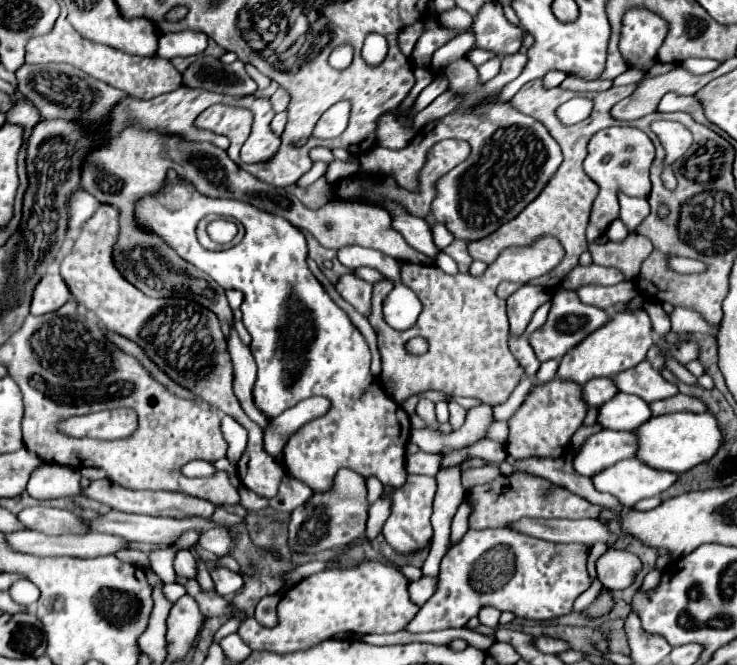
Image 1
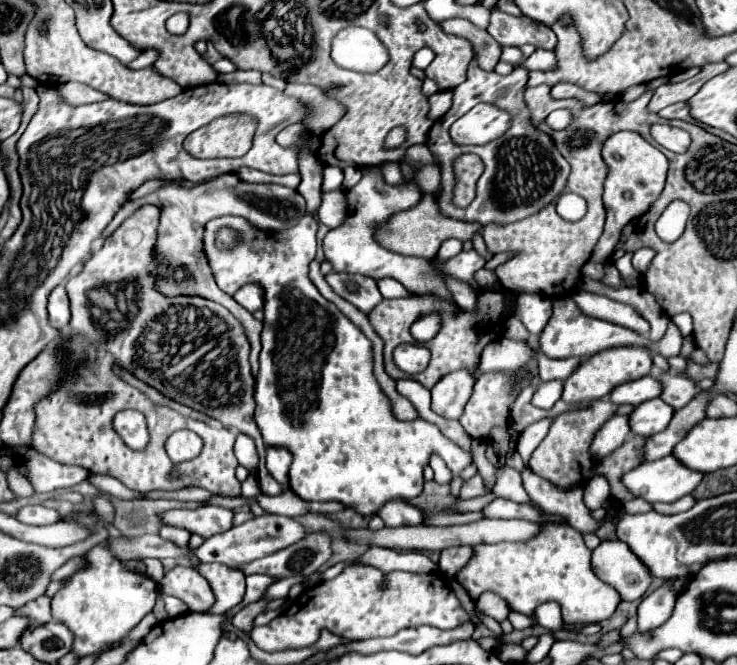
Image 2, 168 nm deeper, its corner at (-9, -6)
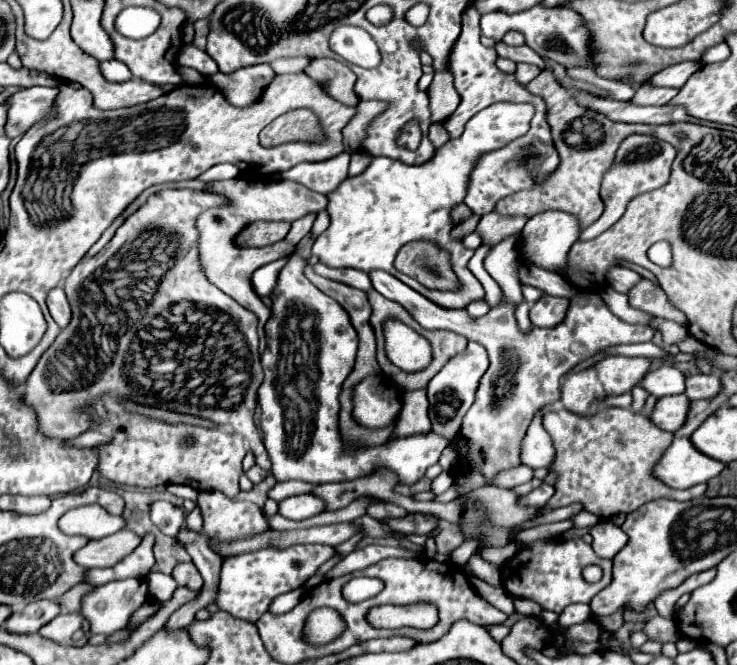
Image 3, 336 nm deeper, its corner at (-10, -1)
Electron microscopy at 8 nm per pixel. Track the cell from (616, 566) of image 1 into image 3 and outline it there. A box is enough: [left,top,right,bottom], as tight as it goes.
[592,519,628,559]

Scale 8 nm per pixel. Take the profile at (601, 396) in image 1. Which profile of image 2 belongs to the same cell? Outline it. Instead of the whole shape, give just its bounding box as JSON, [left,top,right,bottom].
[611,376,661,404]

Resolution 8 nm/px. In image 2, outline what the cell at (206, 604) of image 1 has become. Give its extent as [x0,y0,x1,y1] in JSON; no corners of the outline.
[159,566,215,612]

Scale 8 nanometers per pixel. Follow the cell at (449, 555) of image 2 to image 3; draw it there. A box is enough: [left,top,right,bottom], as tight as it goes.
[478,543,520,565]

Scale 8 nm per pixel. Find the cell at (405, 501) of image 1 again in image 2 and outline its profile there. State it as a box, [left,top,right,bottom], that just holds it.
[379,500,423,528]

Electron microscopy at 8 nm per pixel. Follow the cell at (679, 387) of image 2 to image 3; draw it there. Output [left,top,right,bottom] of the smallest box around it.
[684,373,720,401]

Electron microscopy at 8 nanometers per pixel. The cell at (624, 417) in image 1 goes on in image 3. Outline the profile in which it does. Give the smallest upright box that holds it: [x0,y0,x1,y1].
[650,395,690,433]

